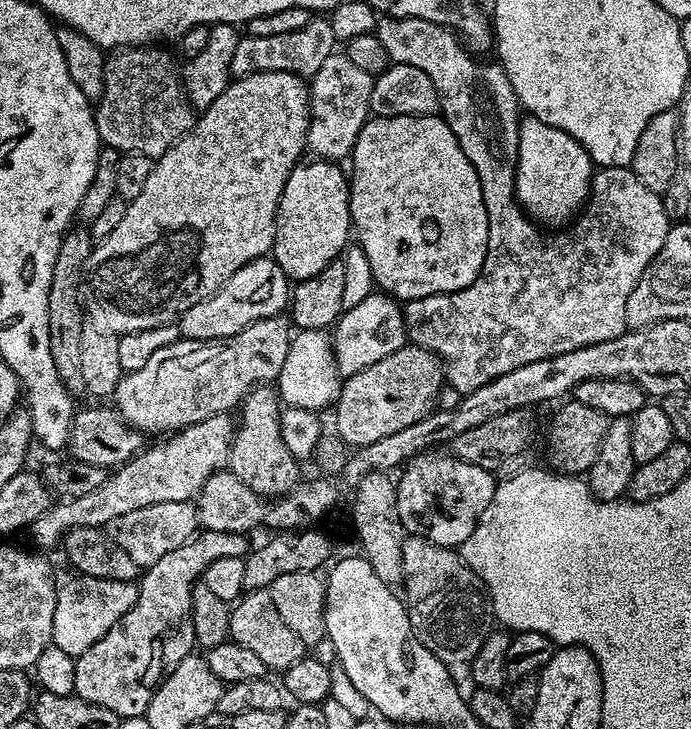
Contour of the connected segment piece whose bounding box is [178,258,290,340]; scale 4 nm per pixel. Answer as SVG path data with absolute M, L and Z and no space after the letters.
M261 258L251 260L242 270L238 270L232 277L216 291L213 296L207 296L194 306L190 306L184 311L183 316L179 317L178 327L180 335L186 340L217 340L238 334L246 326L250 326L259 320L265 320L271 316L281 315L290 304L290 281L282 269L276 265L275 259Z

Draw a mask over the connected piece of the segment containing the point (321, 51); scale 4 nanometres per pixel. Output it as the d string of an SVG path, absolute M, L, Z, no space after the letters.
M327 18L309 19L302 30L290 34L274 34L270 38L258 38L247 34L241 35L238 50L234 50L232 59L232 76L239 78L255 72L293 72L295 76L310 78L330 58L338 48L334 30L330 30Z

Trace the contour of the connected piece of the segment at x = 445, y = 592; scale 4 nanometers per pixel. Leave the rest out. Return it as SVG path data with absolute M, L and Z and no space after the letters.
M409 535L402 546L403 595L413 634L449 666L471 665L482 642L494 630L494 613L482 578L460 559L459 551Z

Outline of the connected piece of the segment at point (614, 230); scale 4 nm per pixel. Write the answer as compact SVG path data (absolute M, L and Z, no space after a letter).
M381 15L377 19L374 34L382 42L382 46L386 46L386 54L389 61L397 64L418 66L418 70L422 70L422 74L426 74L430 78L430 82L434 82L439 115L450 126L450 130L454 130L454 138L458 138L466 158L470 158L470 166L474 166L478 182L482 186L482 202L486 202L488 249L486 250L484 265L476 276L476 281L470 287L463 288L457 292L439 292L437 296L427 296L426 298L407 301L403 305L403 309L404 325L408 330L408 340L411 343L417 344L419 348L426 348L431 352L435 352L444 365L447 383L452 384L454 390L458 390L461 394L467 394L478 390L479 387L486 383L494 382L500 375L509 374L520 366L526 366L527 363L538 362L539 359L550 358L558 354L566 354L570 350L578 350L582 346L606 342L610 338L622 335L629 327L626 306L628 305L630 294L634 290L634 286L638 286L638 278L642 278L646 266L660 253L668 237L670 221L664 209L661 193L654 190L646 190L646 186L642 186L642 182L638 182L638 178L632 173L631 167L600 168L592 177L592 191L589 192L587 201L575 223L567 230L556 230L553 232L541 230L529 219L524 209L521 208L516 200L516 155L518 154L518 130L520 129L522 119L522 109L520 101L516 99L514 90L506 78L504 69L500 67L499 63L483 64L480 61L483 59L477 58L473 53L469 52L453 29L443 28L441 24L430 24L417 16Z

